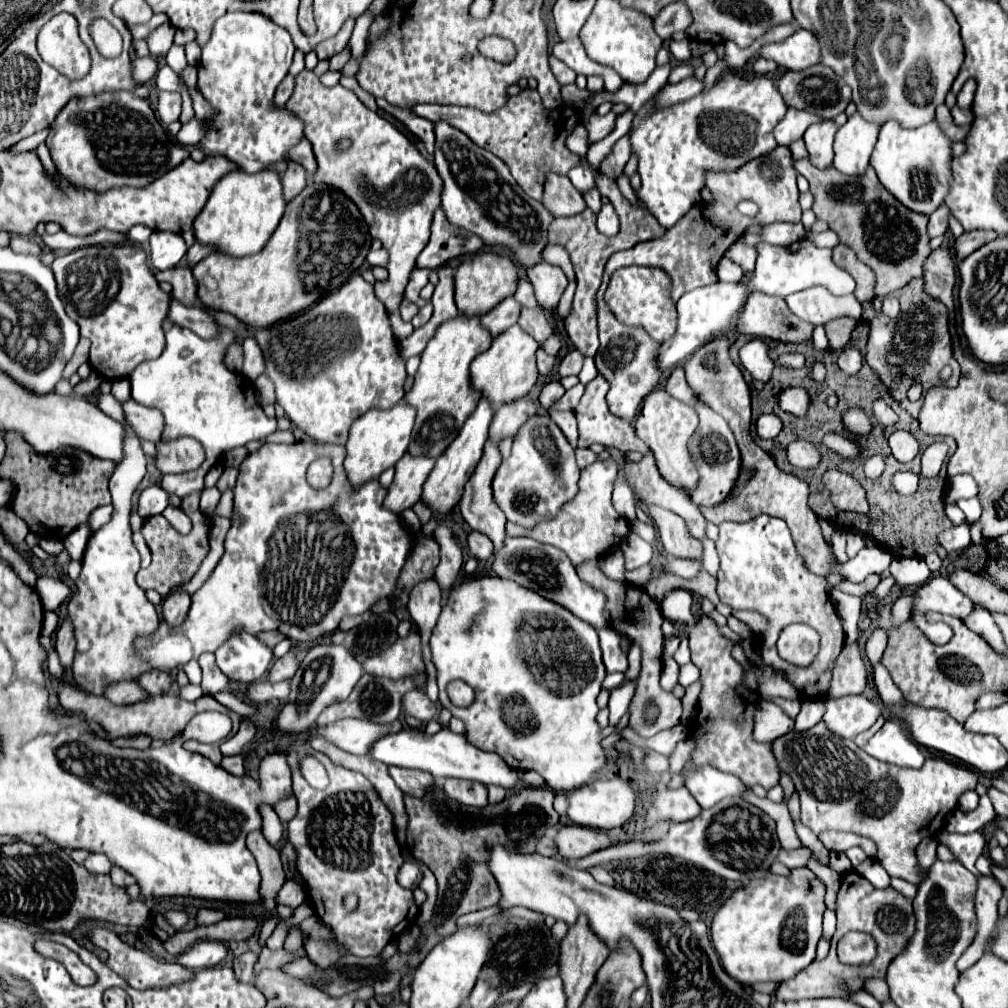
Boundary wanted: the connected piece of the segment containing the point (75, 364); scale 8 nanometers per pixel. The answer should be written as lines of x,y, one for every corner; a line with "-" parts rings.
80,339
80,343
78,343
78,347
76,347
74,357
68,361
68,365
66,365
64,373
62,373
62,377
64,377
64,379
70,379
70,375
74,375
74,373
76,373
76,369
78,369
82,363
86,363
86,361
88,361
88,349
90,349
90,341
88,341
88,339

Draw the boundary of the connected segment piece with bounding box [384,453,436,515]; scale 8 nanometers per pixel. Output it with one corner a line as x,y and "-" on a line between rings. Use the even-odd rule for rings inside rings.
406,453
394,467
396,475
388,487
384,507
392,509
396,515
414,507
414,503
420,501
422,485
428,479
434,463
436,461
432,457
412,457

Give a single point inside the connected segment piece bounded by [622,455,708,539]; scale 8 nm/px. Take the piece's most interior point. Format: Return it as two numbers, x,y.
649,486

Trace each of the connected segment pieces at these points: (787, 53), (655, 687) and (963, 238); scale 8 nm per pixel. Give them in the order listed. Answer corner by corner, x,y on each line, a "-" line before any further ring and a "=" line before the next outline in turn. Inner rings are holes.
796,29
788,39
774,45
764,45
758,55
776,61
788,71
796,71
820,63
820,45
810,31
=
588,561
588,565
580,565
578,569
580,579
584,579
584,583
592,585
594,589
600,589
604,593
604,597
608,597
608,605
604,609
604,615
608,617
608,621
612,621
612,629
616,629
622,637
628,637
634,645
638,645
642,649
642,669
640,675
636,677
636,693
632,697
632,705
628,707
630,713
630,721
628,727
632,731
636,731
640,737
652,737
664,729
672,729
674,725
680,723
680,715
682,715
682,703
680,699
676,699
672,693
664,691
660,687
660,673
662,673
662,643
664,643
664,635
660,631
660,625
664,621
664,615
658,607
658,603
640,587
630,585
628,581
614,581
608,579
602,569
598,569
598,561
-
648,701
654,701
660,707
658,719
656,723
648,725
644,721
644,705
=
970,231
970,233
962,233
960,237
954,239
954,251
956,251
956,259
962,261
966,259
970,253
974,253
976,249
980,249
982,245
994,241
998,235
994,231

